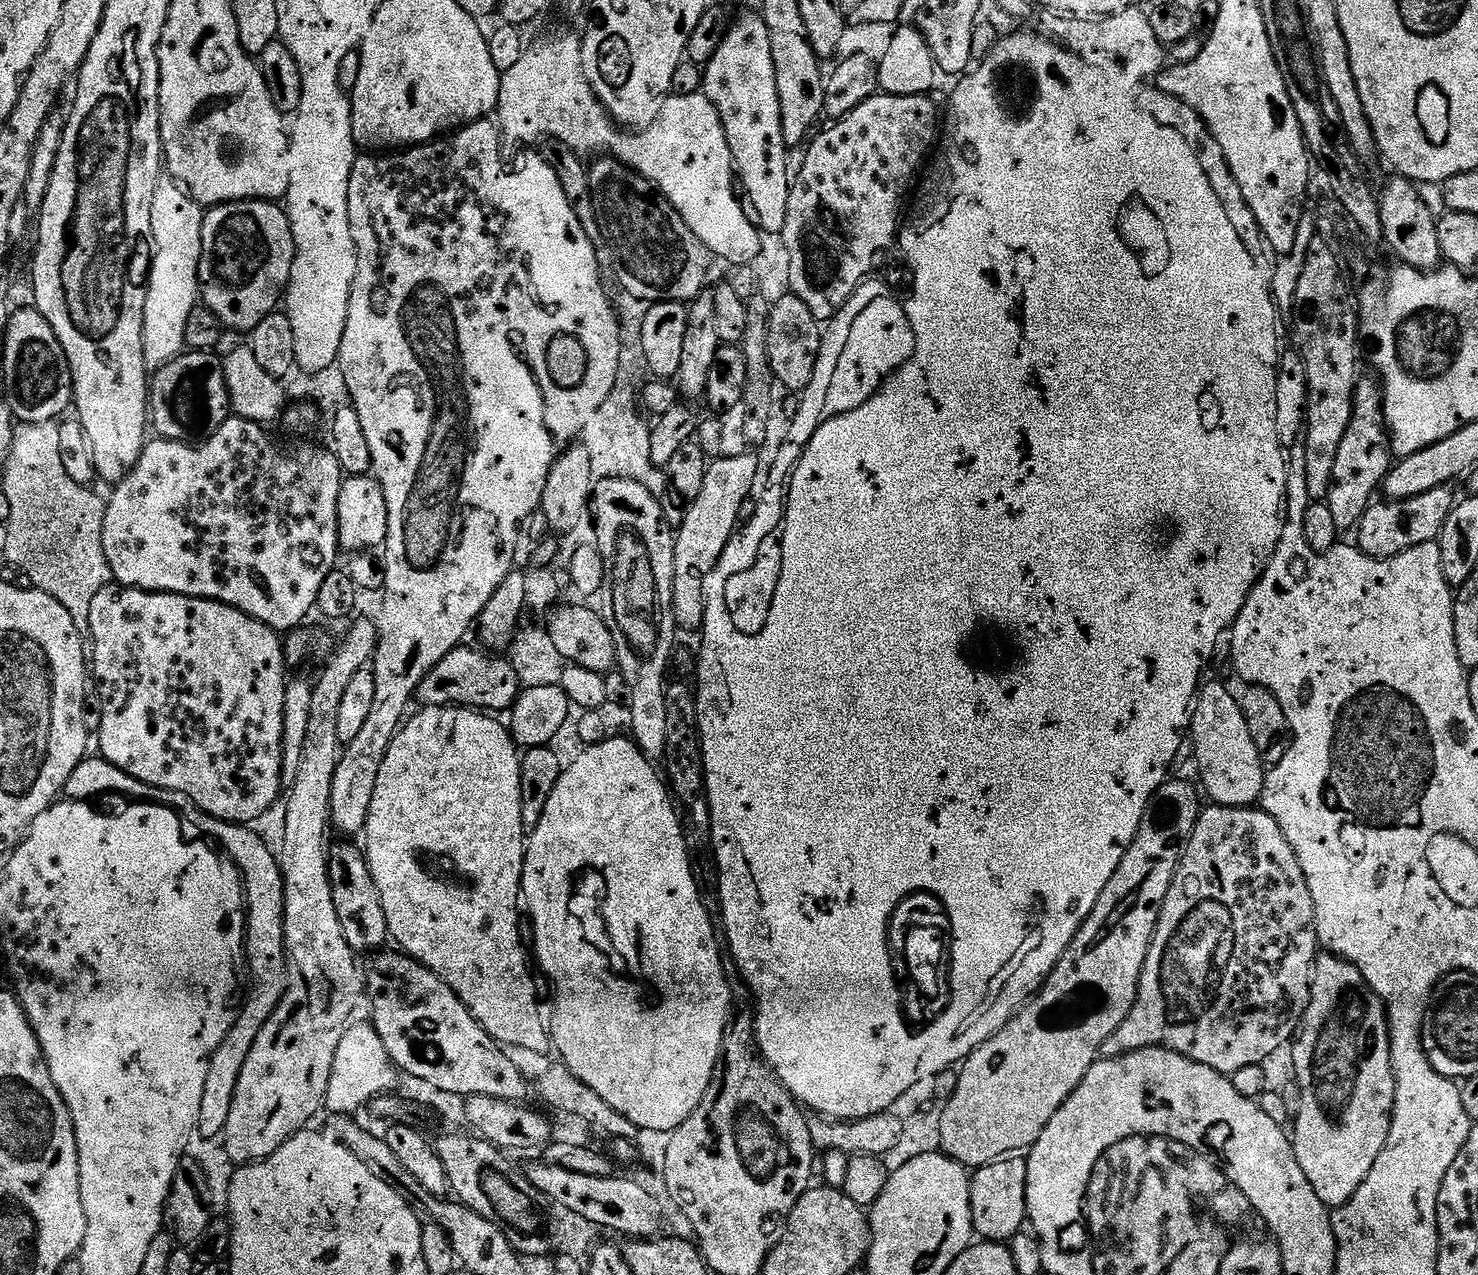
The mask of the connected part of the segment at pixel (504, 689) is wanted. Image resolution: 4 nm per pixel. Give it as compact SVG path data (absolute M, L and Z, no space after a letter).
M459 644L426 674L416 689L417 701L423 707L467 707L487 712L507 711L520 693L517 674L507 657L498 658L483 649Z

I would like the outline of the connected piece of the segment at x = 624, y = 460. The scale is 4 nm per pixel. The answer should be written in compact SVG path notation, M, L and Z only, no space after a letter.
M618 384L607 402L594 412L581 432L582 443L590 452L591 468L599 479L622 477L646 486L656 497L667 488L667 473L652 462L650 457L650 429L640 418L636 403L636 390Z

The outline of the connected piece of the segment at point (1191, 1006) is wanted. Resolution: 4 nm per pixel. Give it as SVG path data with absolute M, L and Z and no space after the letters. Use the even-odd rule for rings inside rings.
M1208 806L1208 807L1205 807L1205 808L1204 808L1204 809L1203 809L1203 811L1201 811L1201 814L1200 814L1200 817L1199 817L1199 818L1198 818L1198 822L1197 822L1197 823L1196 823L1196 825L1195 825L1195 826L1194 826L1194 830L1193 830L1193 831L1192 831L1192 833L1191 833L1191 834L1190 834L1190 838L1189 838L1189 839L1188 839L1188 841L1187 841L1187 842L1186 842L1186 843L1185 843L1185 845L1184 845L1184 850L1183 850L1183 852L1181 852L1181 854L1180 854L1180 862L1179 862L1179 864L1177 864L1177 866L1176 866L1176 876L1175 876L1175 877L1174 877L1174 878L1173 878L1173 879L1172 879L1172 881L1171 881L1171 882L1170 882L1170 890L1169 890L1169 891L1168 891L1168 893L1167 893L1167 894L1166 894L1166 898L1165 898L1165 899L1164 899L1164 905L1162 905L1162 906L1161 906L1161 908L1160 908L1160 917L1159 917L1159 918L1158 918L1158 922L1157 922L1157 923L1156 923L1156 929L1155 929L1155 930L1154 930L1154 934L1153 934L1153 935L1152 935L1152 945L1150 945L1150 947L1149 947L1149 948L1148 948L1148 953L1147 953L1147 954L1146 954L1146 962L1145 962L1145 963L1144 963L1144 965L1143 965L1143 966L1142 966L1142 970L1141 970L1141 971L1140 971L1140 984L1139 984L1139 986L1138 986L1138 987L1136 987L1136 1001L1135 1001L1135 1002L1134 1002L1134 1006L1133 1006L1133 1007L1132 1007L1132 1009L1131 1009L1131 1010L1130 1010L1130 1014L1129 1014L1129 1015L1128 1015L1128 1017L1127 1017L1127 1018L1126 1018L1126 1019L1125 1019L1125 1020L1124 1020L1124 1021L1123 1021L1123 1022L1122 1022L1122 1026L1118 1026L1118 1030L1114 1030L1114 1034L1110 1034L1110 1038L1106 1038L1106 1042L1102 1042L1102 1046L1101 1046L1101 1047L1100 1047L1100 1056L1101 1056L1101 1057L1104 1057L1104 1058L1107 1058L1107 1057L1110 1057L1110 1056L1125 1056L1125 1055L1126 1055L1126 1054L1127 1054L1127 1053L1128 1053L1128 1052L1133 1052L1133 1051L1134 1051L1134 1050L1142 1050L1142 1049L1143 1049L1143 1048L1159 1048L1159 1047L1162 1047L1162 1048L1169 1048L1169 1049L1170 1049L1170 1050L1174 1050L1174 1051L1175 1051L1175 1052L1177 1052L1177 1053L1178 1053L1178 1054L1182 1054L1182 1055L1183 1055L1183 1056L1185 1056L1185 1057L1186 1057L1186 1058L1190 1058L1190 1059L1191 1059L1191 1060L1193 1060L1193 1061L1194 1061L1194 1062L1198 1062L1198 1063L1199 1063L1199 1064L1201 1064L1201 1065L1202 1065L1202 1066L1210 1066L1210 1067L1211 1067L1211 1068L1212 1068L1212 1069L1213 1069L1213 1070L1214 1070L1214 1071L1216 1071L1216 1072L1223 1072L1223 1073L1225 1073L1225 1074L1231 1074L1231 1073L1234 1073L1234 1072L1237 1072L1237 1071L1238 1071L1238 1070L1242 1070L1242 1066L1254 1066L1254 1065L1255 1065L1255 1064L1259 1064L1259 1065L1263 1065L1263 1064L1264 1064L1264 1063L1265 1063L1265 1062L1268 1062L1268 1061L1271 1061L1271 1054L1273 1054L1273 1052L1274 1052L1274 1050L1276 1050L1276 1049L1278 1049L1278 1046L1279 1046L1279 1045L1281 1045L1281 1044L1283 1044L1283 1043L1289 1043L1289 1041L1291 1041L1291 1040L1292 1040L1292 1039L1293 1039L1293 1037L1295 1037L1295 1035L1296 1035L1296 1033L1297 1033L1297 1031L1298 1031L1298 1029L1299 1029L1299 1027L1300 1027L1300 1022L1301 1022L1301 1020L1303 1020L1303 1019L1304 1019L1304 1012L1305 1012L1305 1010L1306 1010L1306 1009L1308 1009L1308 982L1309 982L1309 980L1311 980L1311 979L1312 979L1312 965L1313 965L1313 964L1315 964L1315 962L1316 962L1316 957L1317 957L1317 955L1318 955L1318 941L1317 941L1317 939L1316 939L1316 927L1315 927L1315 926L1314 926L1314 902L1313 902L1313 901L1312 901L1312 899L1311 899L1311 898L1310 898L1310 886L1309 886L1309 885L1308 885L1308 883L1307 883L1307 882L1306 882L1306 878L1305 878L1305 877L1304 877L1304 875L1303 875L1303 874L1302 874L1302 866L1301 866L1301 865L1300 865L1300 863L1299 863L1299 862L1298 862L1298 858L1297 858L1297 857L1296 857L1296 855L1295 855L1295 854L1294 854L1294 850L1293 850L1293 849L1292 849L1292 847L1291 847L1291 846L1290 846L1290 842L1286 842L1286 838L1285 838L1285 837L1284 837L1284 835L1283 835L1283 834L1282 834L1282 830L1281 830L1281 829L1280 829L1280 827L1279 827L1279 826L1278 826L1278 822L1274 822L1274 818L1270 818L1270 814L1266 814L1266 813L1265 813L1265 812L1264 812L1264 811L1263 811L1263 810L1261 810L1261 809L1260 809L1260 808L1259 808L1259 807L1256 807L1256 806L1249 806L1249 807L1246 807L1246 808L1221 808L1221 807L1219 807L1219 806ZM1228 940L1234 940L1234 948L1232 948L1232 946L1230 946L1230 944L1228 944ZM1224 948L1232 948L1232 954L1230 954L1230 958L1228 958L1228 964L1222 964L1222 974L1220 974L1220 976L1216 976L1216 954L1222 954L1222 952L1224 952Z

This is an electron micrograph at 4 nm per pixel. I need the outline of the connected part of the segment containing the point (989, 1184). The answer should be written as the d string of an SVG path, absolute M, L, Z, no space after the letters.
M1009 1154L971 1173L970 1214L977 1237L988 1242L1008 1242L1025 1227L1028 1215L1028 1161L1023 1155Z

